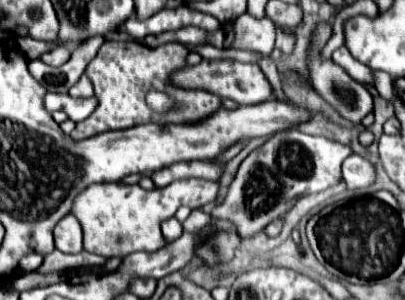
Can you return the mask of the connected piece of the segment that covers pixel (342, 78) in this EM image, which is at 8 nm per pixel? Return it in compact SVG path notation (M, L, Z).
M319 22L313 30L311 36L311 44L307 50L307 68L309 68L309 84L311 88L345 120L353 122L353 124L361 124L361 120L373 112L373 96L371 92L359 84L357 80L353 80L351 76L347 76L347 72L343 68L339 68L339 64L335 64L331 58L325 60L321 58L321 50L325 48L325 44L329 42L329 38L333 36L333 28L327 22Z

